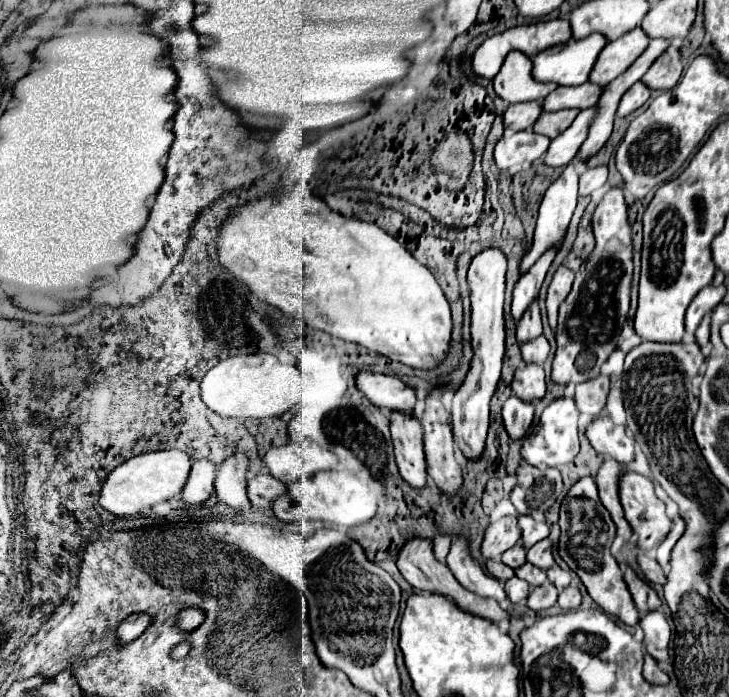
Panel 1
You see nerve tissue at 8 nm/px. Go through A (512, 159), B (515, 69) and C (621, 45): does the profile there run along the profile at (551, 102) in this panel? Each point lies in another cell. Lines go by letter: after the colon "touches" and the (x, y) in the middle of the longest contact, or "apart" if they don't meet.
A: apart
B: touches (549, 93)
C: touches (595, 84)

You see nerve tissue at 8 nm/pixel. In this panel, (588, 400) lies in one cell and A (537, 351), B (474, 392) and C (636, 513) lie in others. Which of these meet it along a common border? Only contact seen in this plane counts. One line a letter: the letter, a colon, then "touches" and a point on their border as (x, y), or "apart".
A: apart
B: apart
C: apart

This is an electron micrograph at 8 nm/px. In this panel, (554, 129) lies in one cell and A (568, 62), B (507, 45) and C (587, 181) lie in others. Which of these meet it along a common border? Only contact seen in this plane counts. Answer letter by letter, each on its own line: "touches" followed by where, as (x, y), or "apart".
A: apart
B: apart
C: apart

